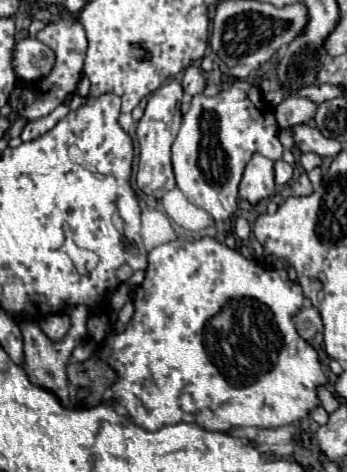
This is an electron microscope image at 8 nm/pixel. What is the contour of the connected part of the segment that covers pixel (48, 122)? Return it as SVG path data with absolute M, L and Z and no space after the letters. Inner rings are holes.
M60 105L60 107L56 107L50 115L46 115L46 117L40 117L40 119L36 119L36 121L32 121L32 123L28 123L26 127L24 127L24 131L22 131L22 141L32 141L32 139L38 139L40 135L44 135L46 131L50 131L60 119L64 119L66 115L68 115L68 107L66 105Z

